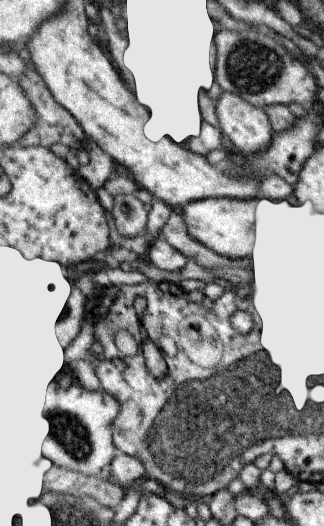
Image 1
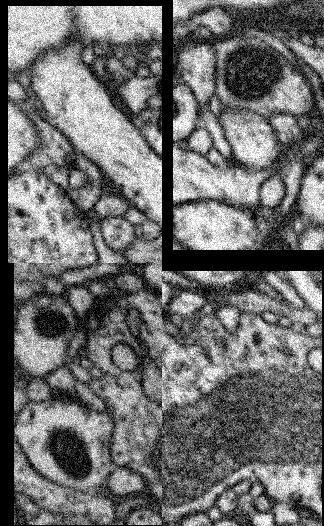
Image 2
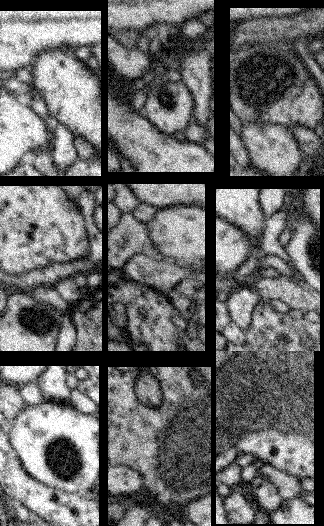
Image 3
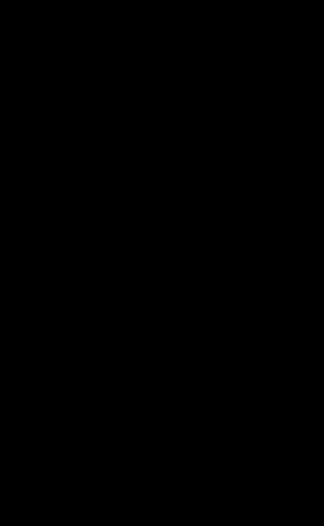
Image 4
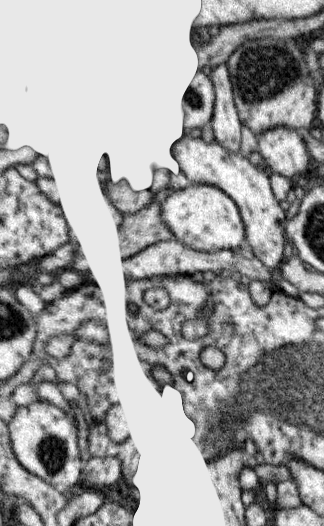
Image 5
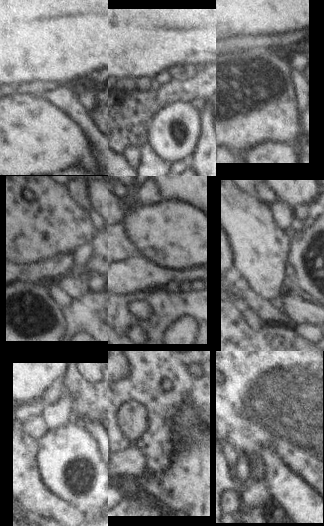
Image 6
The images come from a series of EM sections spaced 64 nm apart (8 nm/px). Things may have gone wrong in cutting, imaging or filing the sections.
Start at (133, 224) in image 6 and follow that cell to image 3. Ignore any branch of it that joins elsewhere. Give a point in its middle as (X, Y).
(194, 237)

